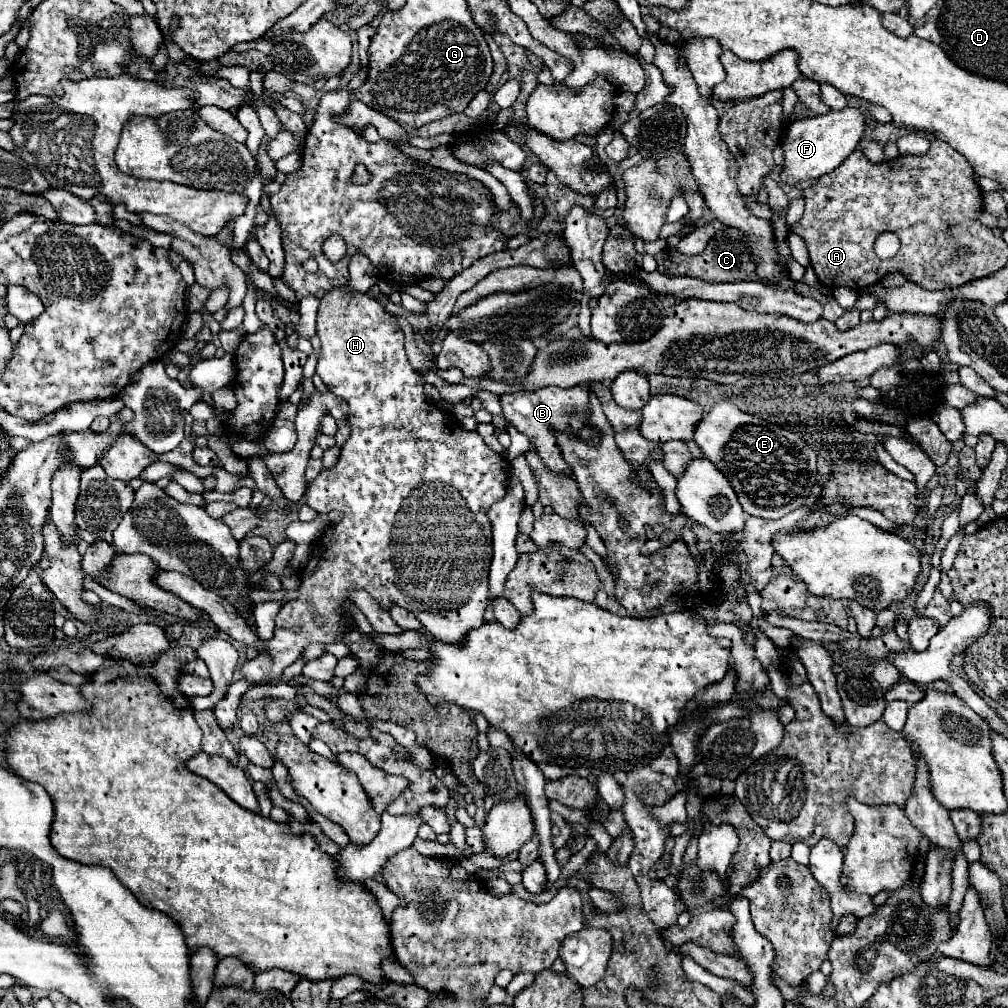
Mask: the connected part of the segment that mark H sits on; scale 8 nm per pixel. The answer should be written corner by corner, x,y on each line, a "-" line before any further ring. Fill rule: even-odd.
348,286
332,288
320,300
316,330
322,344
316,374
332,394
348,402
348,424
352,432
340,450
338,464
318,474
308,486
305,498
318,514
336,510
344,512
344,520
332,524
320,542
314,544
294,602
286,602
276,616
274,638
268,640
256,658
242,666
242,676
256,684
268,678
280,678
282,670
296,662
308,644
340,642
348,630
346,620
352,620
352,614
342,606
350,600
352,590
366,590
384,610
402,606
414,612
434,638
460,646
470,630
484,624
488,568
492,560
488,508
498,498
504,498
510,478
510,464
504,456
488,448
478,432
466,432
452,412
444,412
438,404
424,398
424,380
408,362
404,334
396,318
380,302
-
416,486
420,486
418,494
412,492

